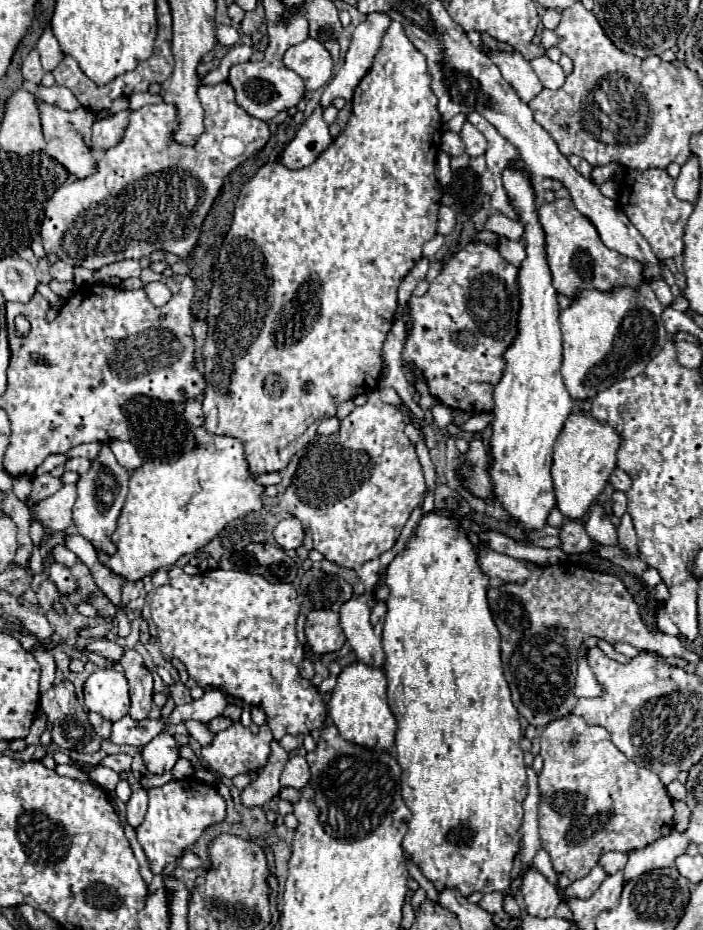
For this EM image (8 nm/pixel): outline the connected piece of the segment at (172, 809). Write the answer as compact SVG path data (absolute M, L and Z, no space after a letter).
M194 776L172 780L160 788L150 788L148 796L148 812L136 830L136 838L148 856L152 874L162 874L166 864L176 862L186 848L192 848L206 826L218 824L226 818L226 802L216 786L202 784Z

